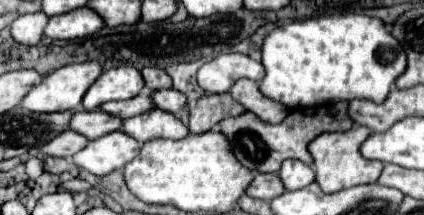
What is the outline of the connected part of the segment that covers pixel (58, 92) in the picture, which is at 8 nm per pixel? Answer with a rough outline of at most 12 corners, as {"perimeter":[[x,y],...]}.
{"perimeter":[[96,60],[44,76],[22,100],[32,112],[78,108],[102,74]]}

